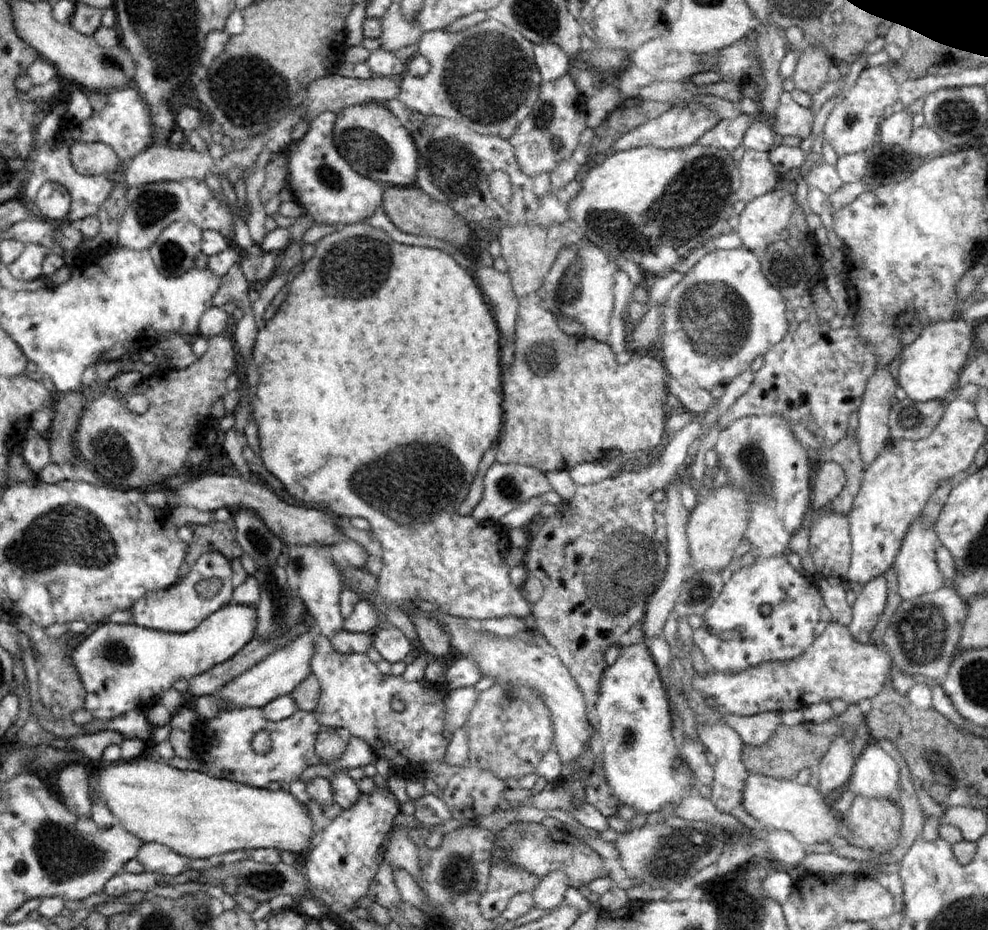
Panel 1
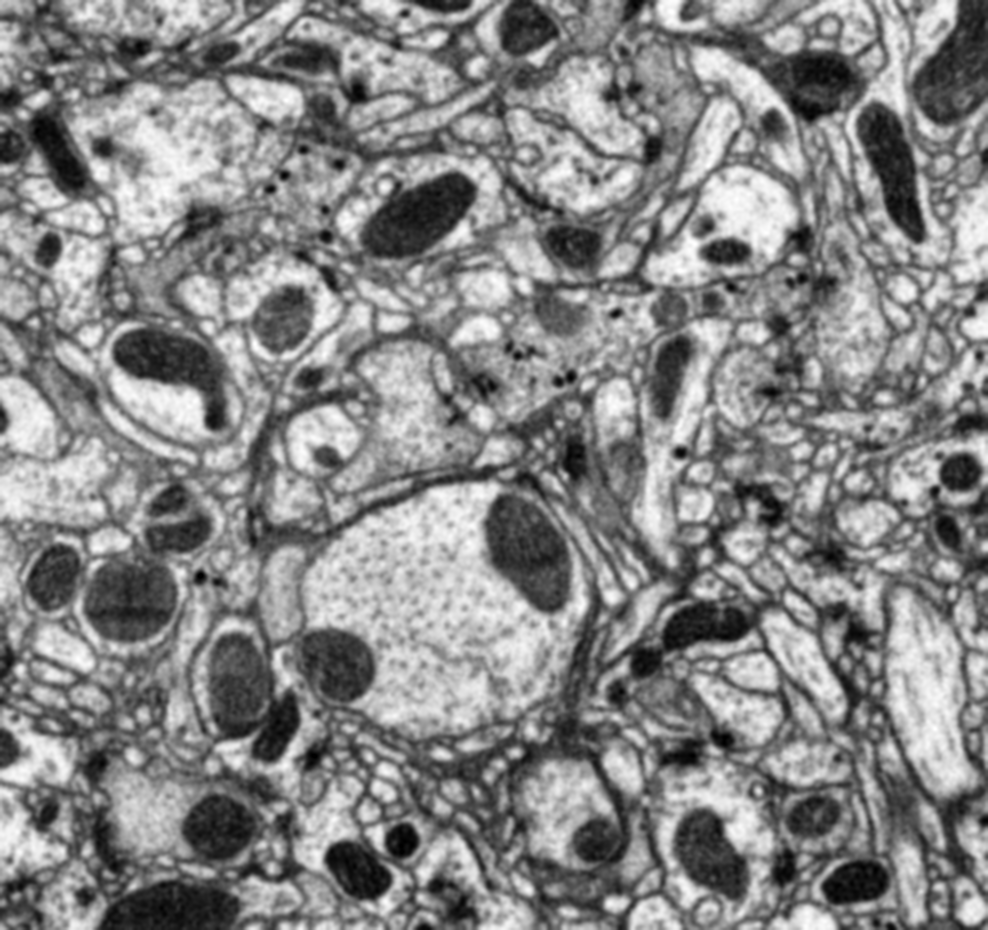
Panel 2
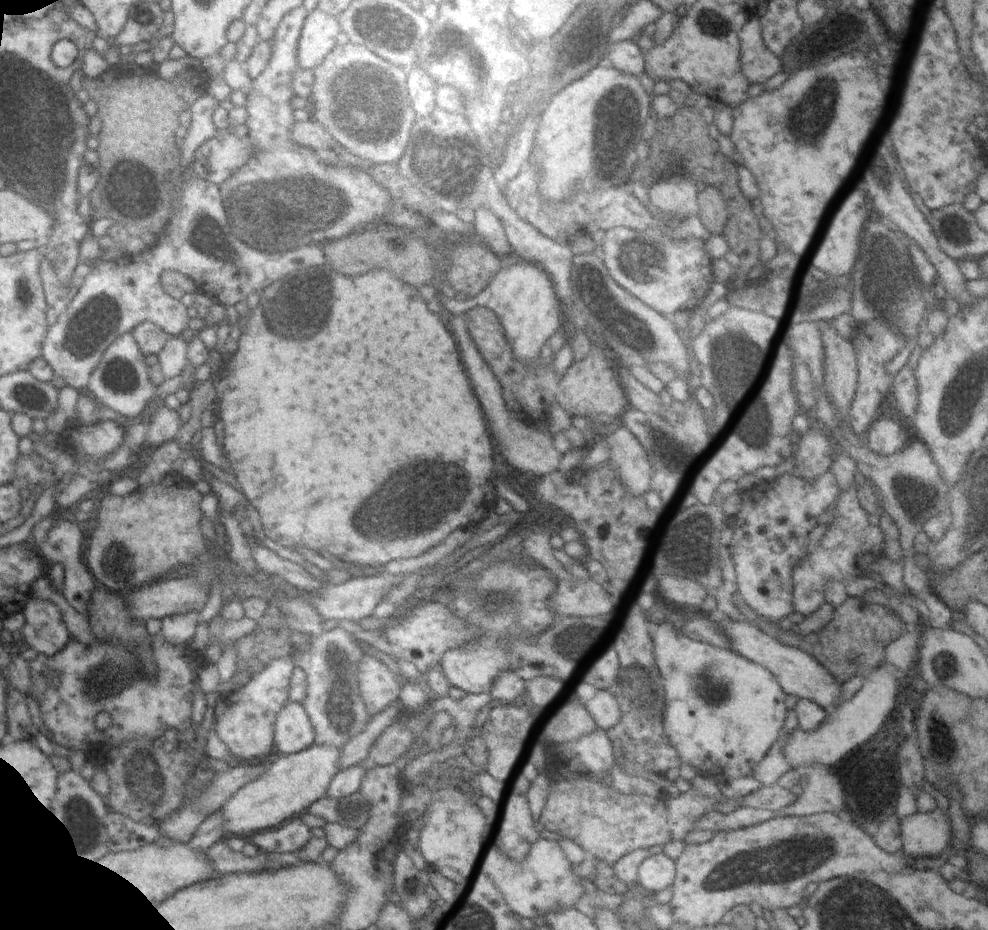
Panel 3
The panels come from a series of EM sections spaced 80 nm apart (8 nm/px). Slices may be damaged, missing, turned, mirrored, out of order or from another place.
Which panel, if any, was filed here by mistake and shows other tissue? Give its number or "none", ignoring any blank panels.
none

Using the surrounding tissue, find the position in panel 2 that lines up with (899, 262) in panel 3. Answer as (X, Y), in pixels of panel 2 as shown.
(296, 48)

